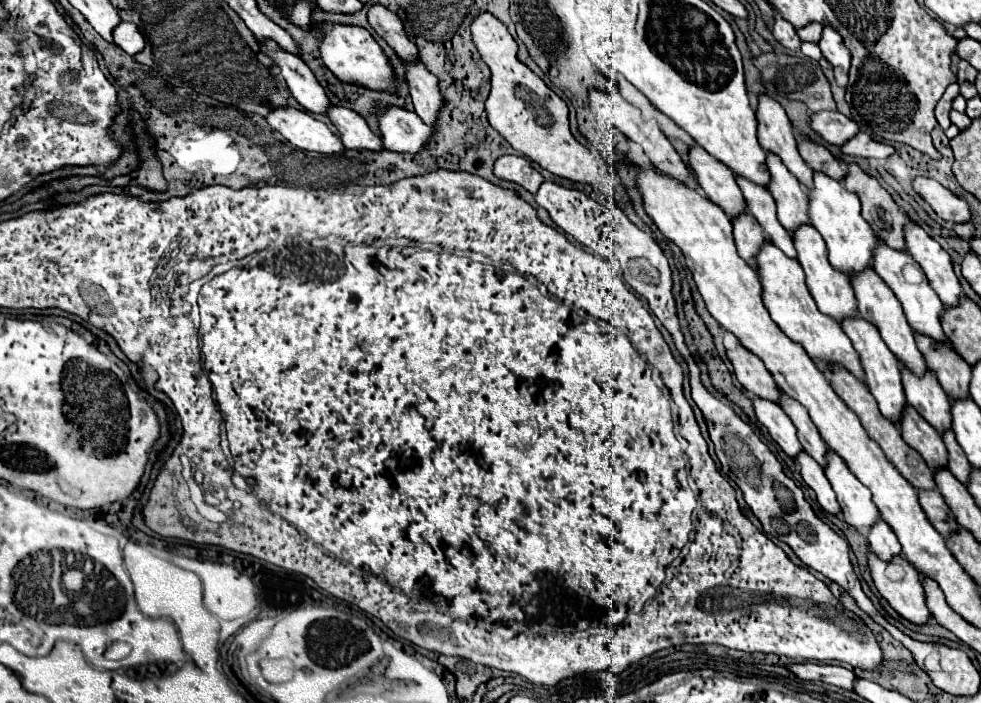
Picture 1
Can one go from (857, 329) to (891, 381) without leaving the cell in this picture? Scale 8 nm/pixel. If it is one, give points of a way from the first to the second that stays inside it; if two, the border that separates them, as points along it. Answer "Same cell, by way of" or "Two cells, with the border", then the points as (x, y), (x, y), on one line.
Same cell, by way of (871, 347), (883, 375)

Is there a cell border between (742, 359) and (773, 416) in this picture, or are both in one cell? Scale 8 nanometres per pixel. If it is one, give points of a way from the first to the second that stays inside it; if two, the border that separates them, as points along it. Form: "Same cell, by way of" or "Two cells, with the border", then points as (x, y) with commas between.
Two cells, with the border (750, 395), (756, 395), (758, 396), (758, 398), (770, 400), (770, 402), (779, 404)

